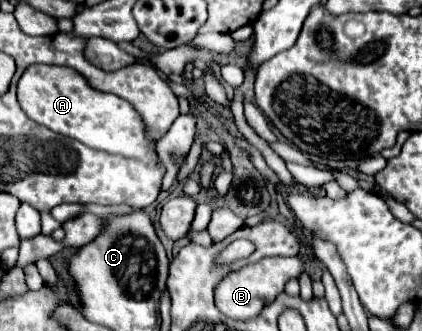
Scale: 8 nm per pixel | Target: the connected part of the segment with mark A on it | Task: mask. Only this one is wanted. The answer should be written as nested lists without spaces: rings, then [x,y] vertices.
[[[49,64],[29,66],[19,78],[17,98],[23,112],[31,120],[47,126],[57,134],[79,140],[89,148],[129,156],[143,164],[149,164],[157,156],[155,144],[151,144],[151,138],[143,128],[143,118],[139,116],[139,112],[135,112],[135,108],[131,108],[127,100],[91,88],[87,78],[75,72],[75,68]]]

